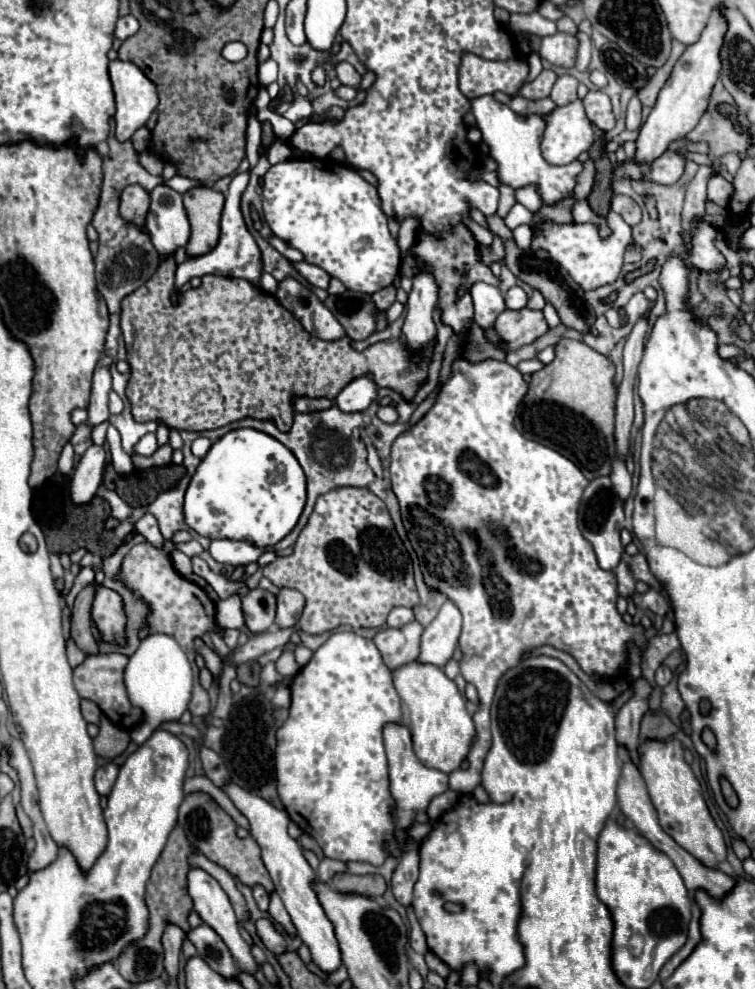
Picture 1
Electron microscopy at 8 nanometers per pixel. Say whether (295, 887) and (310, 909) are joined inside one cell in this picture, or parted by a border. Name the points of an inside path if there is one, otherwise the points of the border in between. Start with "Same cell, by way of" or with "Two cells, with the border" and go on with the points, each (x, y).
Same cell, by way of (308, 897)

